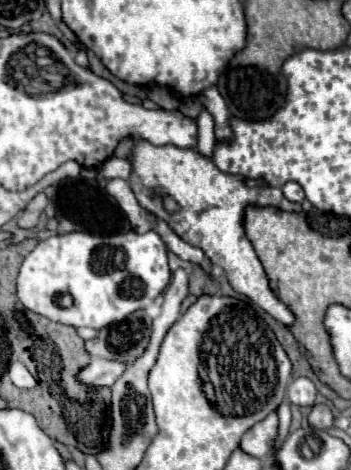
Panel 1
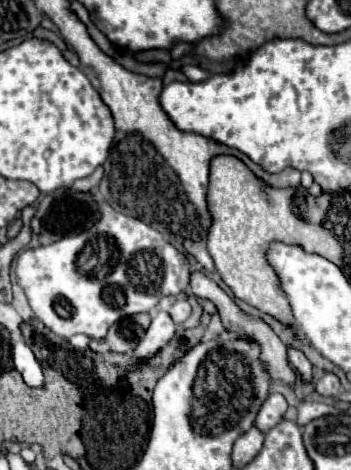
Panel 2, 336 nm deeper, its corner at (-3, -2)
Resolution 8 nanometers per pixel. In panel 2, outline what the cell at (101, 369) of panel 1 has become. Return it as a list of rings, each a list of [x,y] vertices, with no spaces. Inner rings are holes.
[[[159,312],[159,314],[153,318],[153,322],[151,322],[147,334],[145,334],[145,338],[143,338],[143,340],[139,342],[139,346],[131,352],[131,356],[137,358],[137,360],[153,358],[157,352],[163,350],[163,346],[173,338],[173,334],[175,334],[175,324],[171,322],[169,314],[167,314],[167,312]]]

